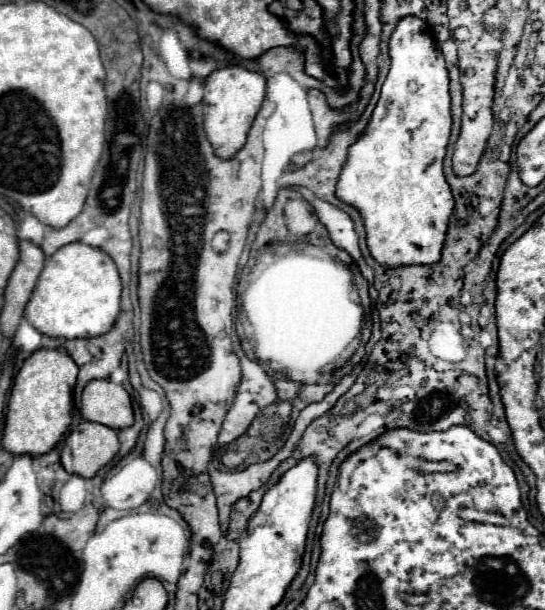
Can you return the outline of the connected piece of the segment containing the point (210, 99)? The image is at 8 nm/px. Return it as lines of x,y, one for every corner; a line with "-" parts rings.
226,66
214,70
204,82
204,128
214,150
222,158
230,158
244,146
248,130
266,96
266,78
262,72
250,72
244,66

